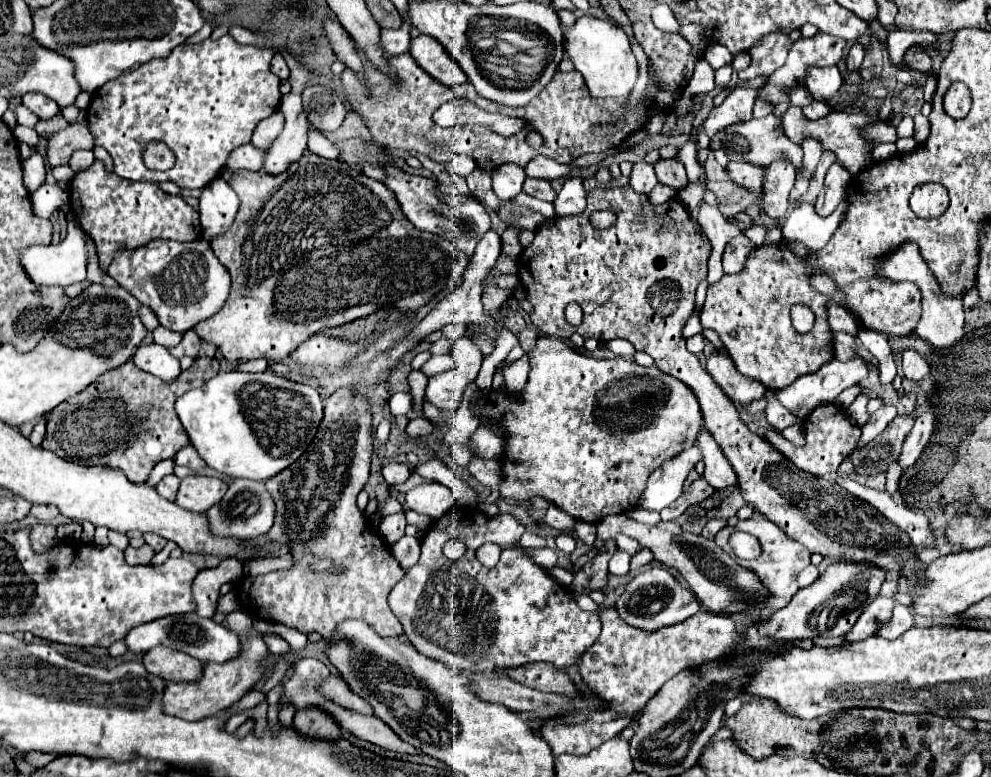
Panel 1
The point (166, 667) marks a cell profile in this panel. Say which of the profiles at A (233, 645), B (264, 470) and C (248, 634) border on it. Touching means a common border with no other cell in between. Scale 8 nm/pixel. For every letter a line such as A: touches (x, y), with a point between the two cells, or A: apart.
A: touches (175, 649)
B: apart
C: touches (189, 682)

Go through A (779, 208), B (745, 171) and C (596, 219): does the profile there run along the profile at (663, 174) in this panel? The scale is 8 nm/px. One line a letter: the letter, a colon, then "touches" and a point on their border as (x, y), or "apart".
A: apart
B: apart
C: apart

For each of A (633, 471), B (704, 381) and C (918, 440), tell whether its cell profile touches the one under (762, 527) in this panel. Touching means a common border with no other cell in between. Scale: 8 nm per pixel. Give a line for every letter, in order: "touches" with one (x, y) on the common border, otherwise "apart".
A: apart
B: touches (785, 531)
C: apart

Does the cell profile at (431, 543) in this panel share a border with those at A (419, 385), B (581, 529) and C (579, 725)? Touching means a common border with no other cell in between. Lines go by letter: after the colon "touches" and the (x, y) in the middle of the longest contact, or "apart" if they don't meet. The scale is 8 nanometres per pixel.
A: apart
B: apart
C: touches (595, 640)

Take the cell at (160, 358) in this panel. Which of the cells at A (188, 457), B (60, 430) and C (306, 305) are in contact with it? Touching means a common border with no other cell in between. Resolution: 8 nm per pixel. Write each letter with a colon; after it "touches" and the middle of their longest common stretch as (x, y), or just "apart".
A: apart
B: touches (152, 373)
C: apart

